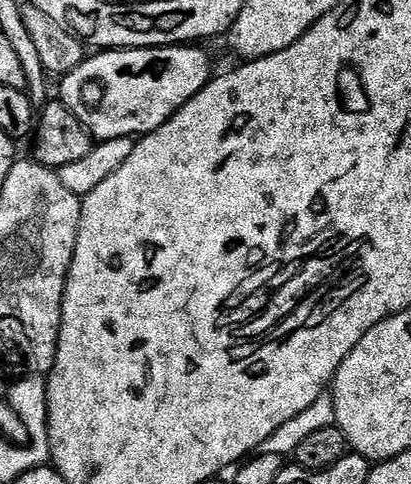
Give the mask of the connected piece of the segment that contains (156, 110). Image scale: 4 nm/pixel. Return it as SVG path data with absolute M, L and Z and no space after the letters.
M193 43L167 45L151 49L107 49L86 56L81 65L62 76L59 100L87 127L94 142L123 139L124 137L140 138L146 133L154 133L167 119L176 115L210 81L209 57Z

